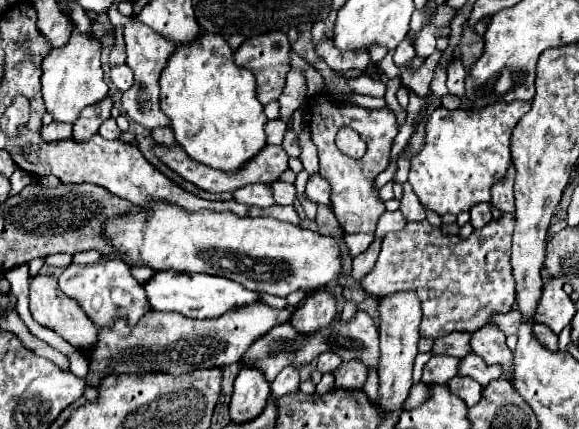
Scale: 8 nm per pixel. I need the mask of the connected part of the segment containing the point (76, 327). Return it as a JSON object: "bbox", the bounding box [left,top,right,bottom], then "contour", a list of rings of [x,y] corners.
{"bbox":[29,274,97,350],"contour":[[[37,274],[31,278],[29,284],[29,310],[35,318],[35,322],[39,322],[41,326],[47,326],[51,330],[55,330],[63,340],[67,340],[73,348],[83,350],[83,348],[91,348],[95,344],[97,338],[97,326],[91,322],[91,318],[83,312],[83,308],[79,306],[77,300],[69,298],[67,294],[63,294],[57,286],[57,280],[53,276],[43,276]]]}

